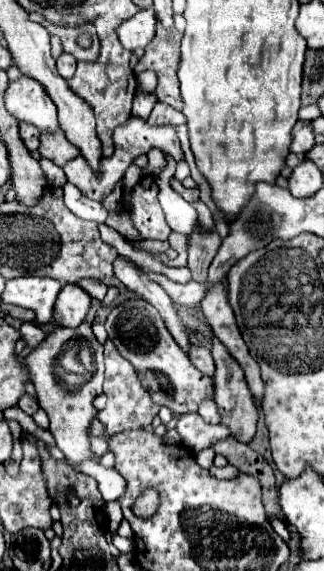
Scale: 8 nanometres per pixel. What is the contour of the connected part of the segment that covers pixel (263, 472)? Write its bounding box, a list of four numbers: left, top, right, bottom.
[212,438,284,520]

